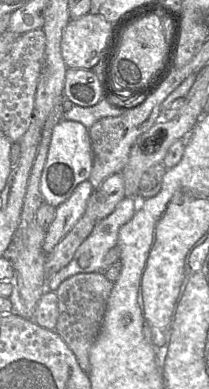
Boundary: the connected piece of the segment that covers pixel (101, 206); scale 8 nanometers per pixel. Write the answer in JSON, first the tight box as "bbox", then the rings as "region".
{"bbox":[85,172,124,220],"region":[[[121,172],[115,173],[93,190],[87,202],[85,215],[101,220],[111,214],[124,197],[124,178]]]}

